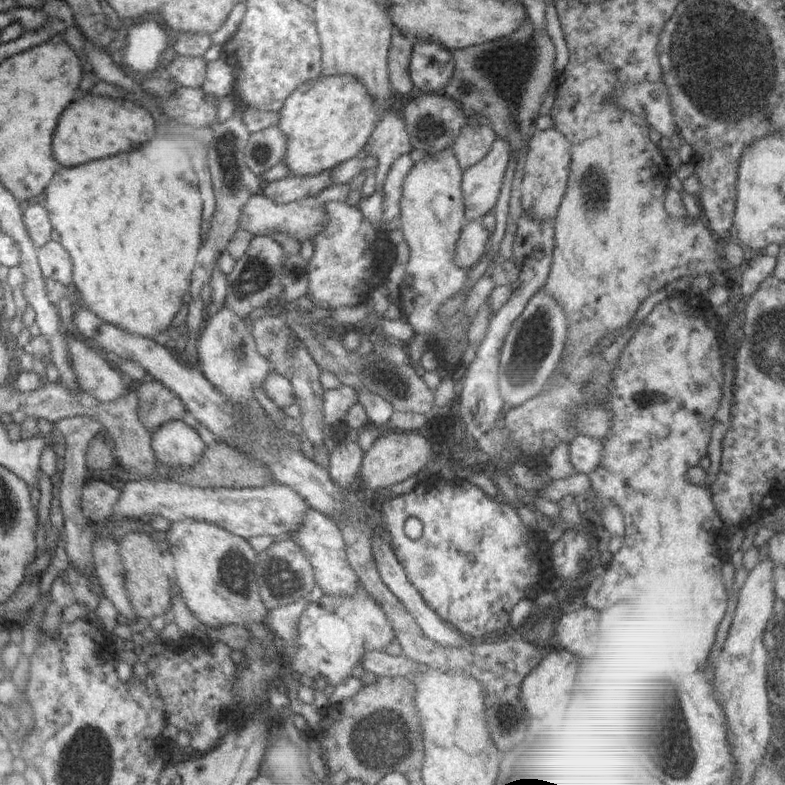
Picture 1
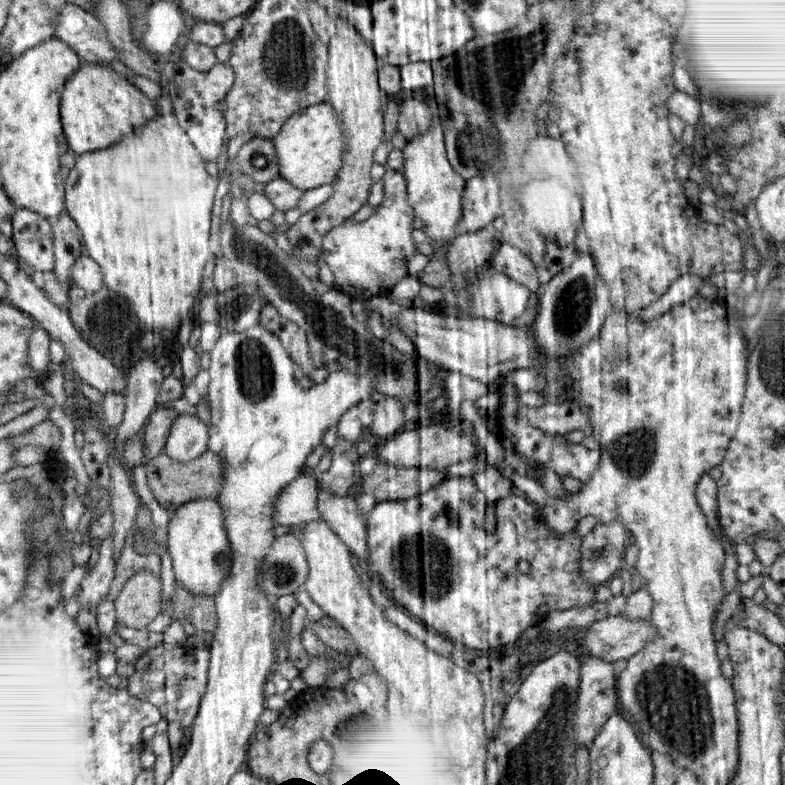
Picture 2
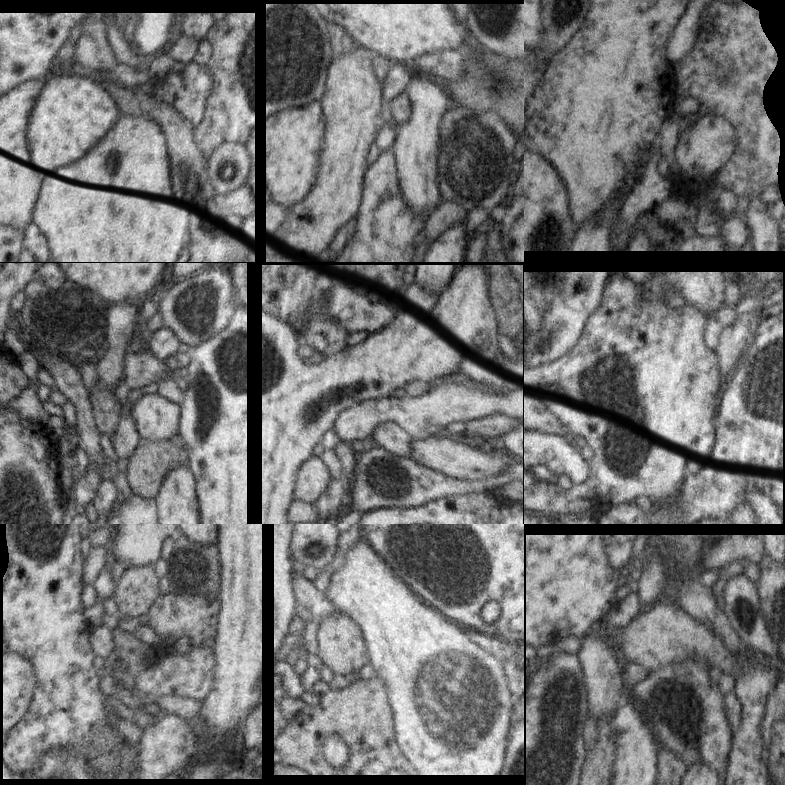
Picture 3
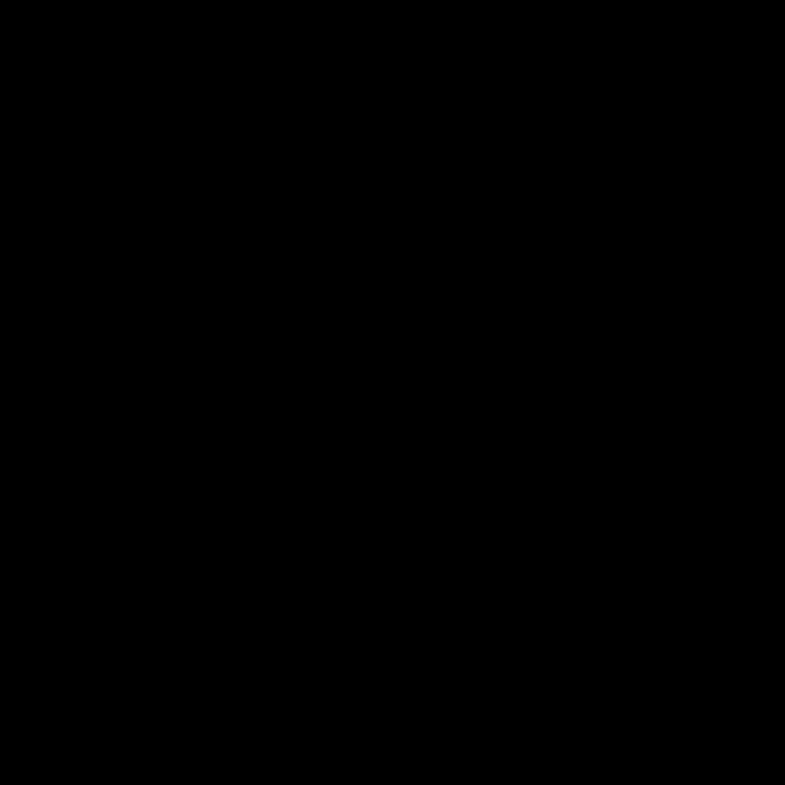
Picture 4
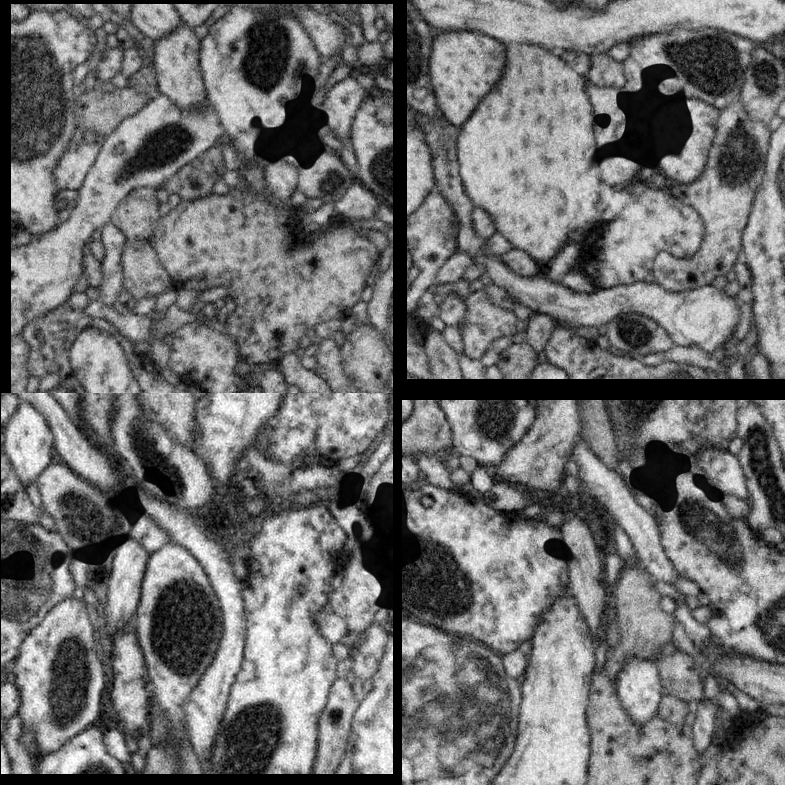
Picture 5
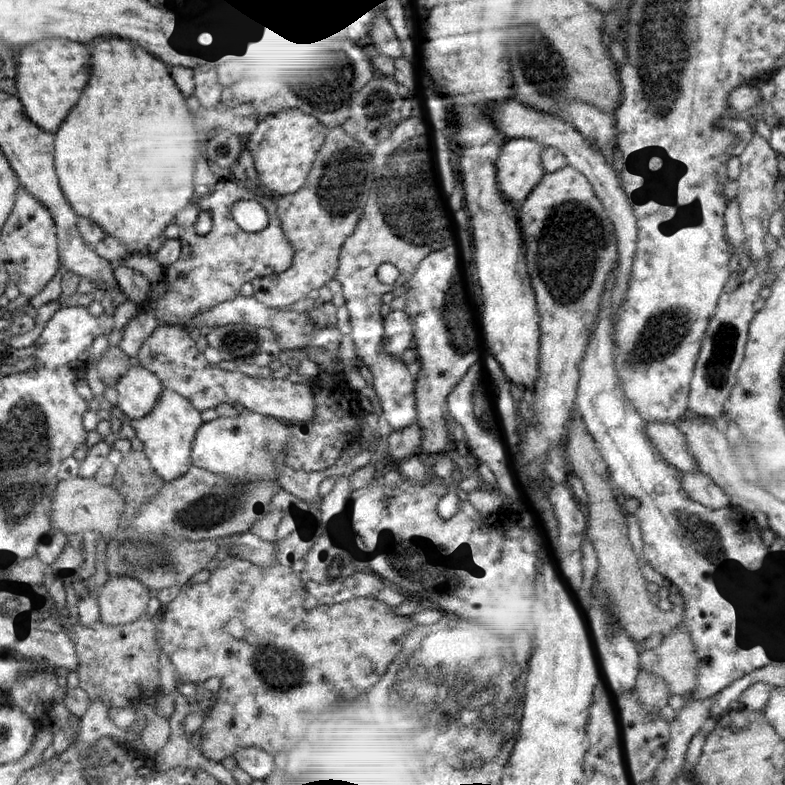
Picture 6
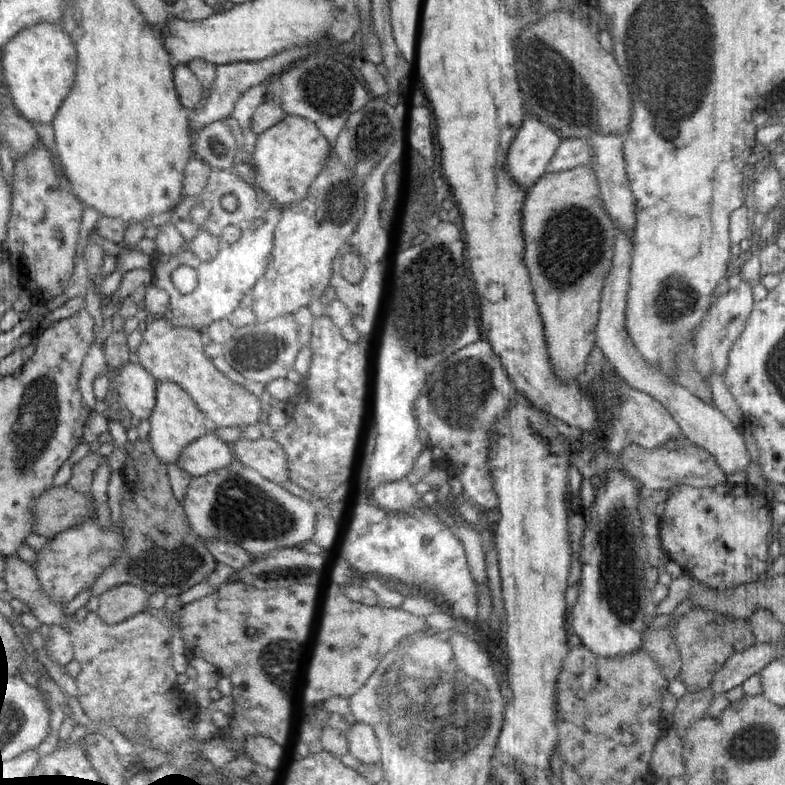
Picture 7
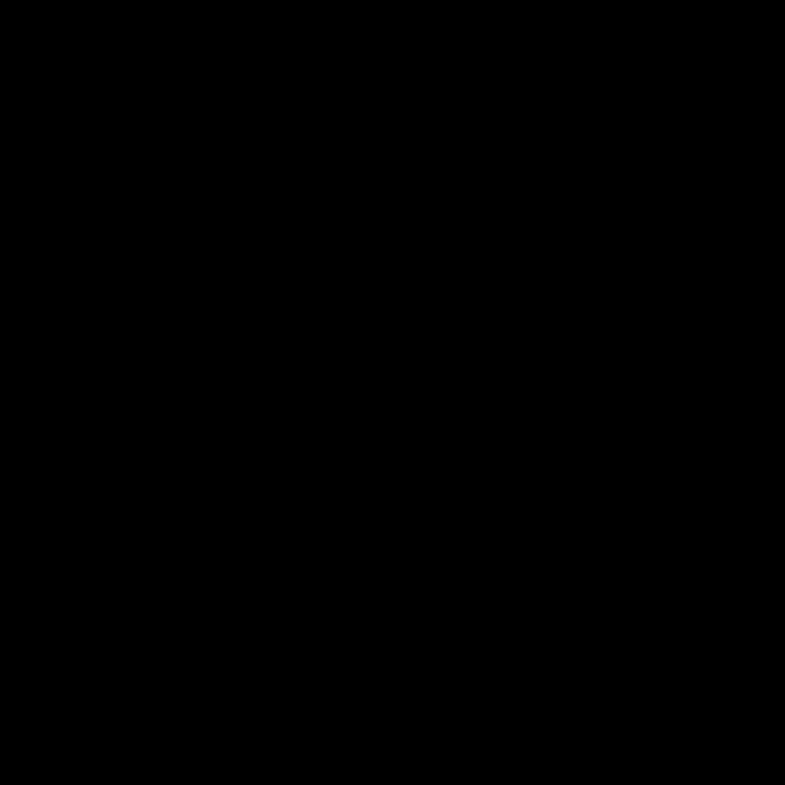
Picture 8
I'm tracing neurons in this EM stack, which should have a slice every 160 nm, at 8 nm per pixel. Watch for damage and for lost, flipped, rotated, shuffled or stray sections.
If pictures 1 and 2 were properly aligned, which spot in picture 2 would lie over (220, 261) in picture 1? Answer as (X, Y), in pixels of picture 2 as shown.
(233, 261)

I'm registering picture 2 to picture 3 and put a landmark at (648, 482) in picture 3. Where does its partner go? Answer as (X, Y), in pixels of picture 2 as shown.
(651, 494)

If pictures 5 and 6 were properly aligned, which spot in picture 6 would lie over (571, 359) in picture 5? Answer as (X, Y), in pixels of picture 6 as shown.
(170, 371)

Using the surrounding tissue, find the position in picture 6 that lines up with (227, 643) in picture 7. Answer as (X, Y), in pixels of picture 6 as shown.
(214, 638)

